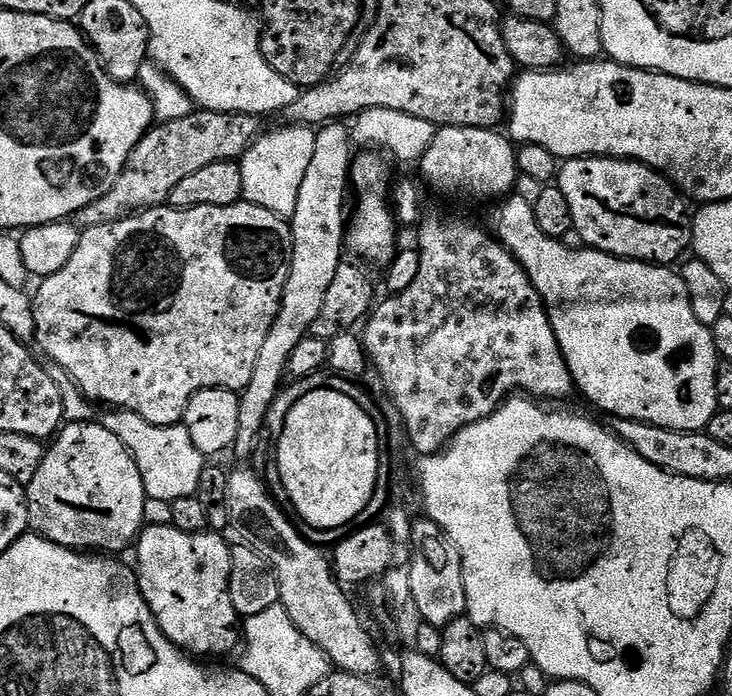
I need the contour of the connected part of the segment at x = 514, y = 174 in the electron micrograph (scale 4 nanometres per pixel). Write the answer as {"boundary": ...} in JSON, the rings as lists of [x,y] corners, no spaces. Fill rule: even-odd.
{"boundary":[[[440,126],[434,134],[434,142],[430,142],[430,150],[426,150],[426,154],[418,161],[418,168],[428,179],[429,186],[440,192],[504,198],[518,184],[517,151],[517,145],[496,128]]]}

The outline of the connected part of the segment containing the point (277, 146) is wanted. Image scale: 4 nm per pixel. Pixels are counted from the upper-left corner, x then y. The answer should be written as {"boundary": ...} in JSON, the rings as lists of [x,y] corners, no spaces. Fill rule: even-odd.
{"boundary":[[[283,126],[277,132],[265,131],[244,151],[239,161],[242,170],[243,199],[254,206],[262,206],[274,214],[291,218],[294,206],[298,206],[298,189],[302,187],[302,178],[306,175],[306,166],[310,166],[310,154],[314,154],[316,132],[308,126]]]}

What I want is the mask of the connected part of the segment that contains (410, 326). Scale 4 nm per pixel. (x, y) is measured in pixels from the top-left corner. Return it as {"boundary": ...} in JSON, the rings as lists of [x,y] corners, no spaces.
{"boundary":[[[432,216],[428,221],[425,219],[423,223],[419,225],[420,228],[420,244],[418,243],[418,251],[420,253],[420,265],[418,266],[418,278],[414,278],[414,282],[411,286],[406,286],[406,290],[402,290],[401,292],[397,292],[395,294],[389,295],[387,298],[389,300],[384,300],[375,305],[373,307],[370,315],[367,317],[366,323],[363,325],[364,332],[362,331],[362,341],[364,346],[364,351],[367,353],[367,359],[370,361],[371,367],[374,369],[376,367],[376,372],[380,375],[380,380],[384,383],[384,388],[388,391],[388,396],[392,399],[392,404],[396,407],[396,412],[398,415],[399,423],[403,424],[404,431],[406,433],[407,443],[412,443],[412,448],[416,452],[420,452],[419,455],[421,457],[425,456],[434,456],[437,452],[441,452],[443,448],[448,447],[448,443],[450,443],[455,437],[457,432],[461,432],[466,426],[470,426],[474,422],[478,422],[482,418],[486,418],[490,414],[494,414],[497,408],[500,407],[501,404],[504,403],[505,400],[509,399],[513,394],[527,394],[529,397],[535,398],[540,402],[548,402],[544,400],[564,400],[567,398],[571,392],[574,392],[574,385],[572,382],[572,375],[570,374],[570,370],[568,369],[568,363],[566,362],[566,358],[562,354],[562,350],[558,346],[558,338],[554,334],[554,330],[552,329],[552,323],[550,322],[550,318],[548,317],[548,309],[544,307],[544,299],[540,297],[538,294],[538,290],[535,286],[530,282],[530,278],[526,274],[526,270],[523,266],[518,263],[513,257],[511,252],[507,252],[504,248],[504,245],[500,243],[499,240],[496,239],[495,235],[491,231],[485,230],[483,232],[482,229],[479,228],[476,224],[467,224],[464,220],[439,220],[438,217]]]}

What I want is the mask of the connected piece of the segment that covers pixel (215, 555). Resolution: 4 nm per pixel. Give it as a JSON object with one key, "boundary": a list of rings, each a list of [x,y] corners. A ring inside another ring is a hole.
{"boundary":[[[170,522],[151,524],[149,523],[141,531],[135,541],[134,571],[136,581],[140,583],[140,593],[150,606],[166,638],[170,638],[170,642],[174,642],[182,651],[196,658],[224,656],[227,652],[234,651],[235,648],[237,651],[242,640],[242,632],[238,627],[234,602],[230,598],[230,558],[232,557],[230,544],[224,541],[225,537],[221,533],[211,530],[187,532],[178,530]]]}

